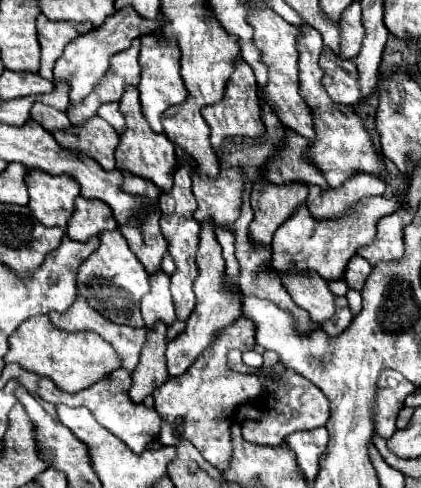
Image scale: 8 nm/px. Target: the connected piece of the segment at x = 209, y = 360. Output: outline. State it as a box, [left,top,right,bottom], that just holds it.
[154,316,262,472]

